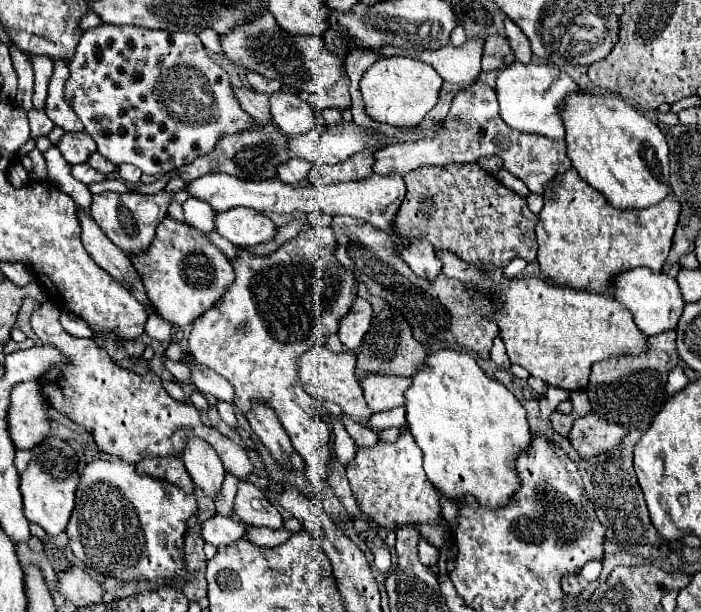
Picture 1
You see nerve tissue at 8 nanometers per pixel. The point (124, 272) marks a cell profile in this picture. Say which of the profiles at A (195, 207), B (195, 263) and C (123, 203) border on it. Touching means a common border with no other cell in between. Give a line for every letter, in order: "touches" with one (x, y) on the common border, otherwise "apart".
A: apart
B: touches (141, 282)
C: touches (107, 235)

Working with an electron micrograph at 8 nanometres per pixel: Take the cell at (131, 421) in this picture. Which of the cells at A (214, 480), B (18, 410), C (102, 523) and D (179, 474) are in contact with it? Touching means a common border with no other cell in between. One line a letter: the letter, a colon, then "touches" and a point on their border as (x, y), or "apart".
A: touches (209, 446)
B: touches (46, 398)
C: touches (125, 461)
D: touches (157, 456)

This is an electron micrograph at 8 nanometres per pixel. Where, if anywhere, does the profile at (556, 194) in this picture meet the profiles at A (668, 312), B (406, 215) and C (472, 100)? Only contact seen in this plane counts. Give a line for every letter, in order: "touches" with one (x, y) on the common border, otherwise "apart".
A: touches (630, 270)
B: touches (535, 238)
C: touches (553, 177)

